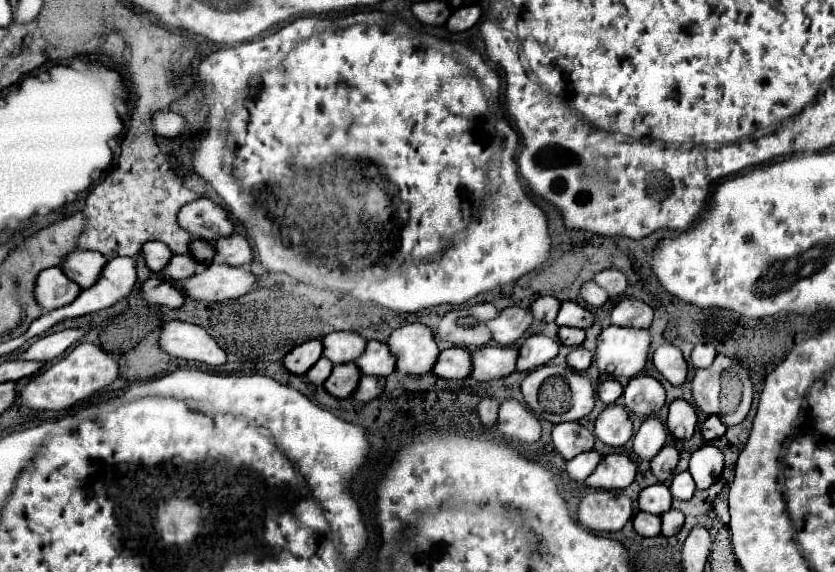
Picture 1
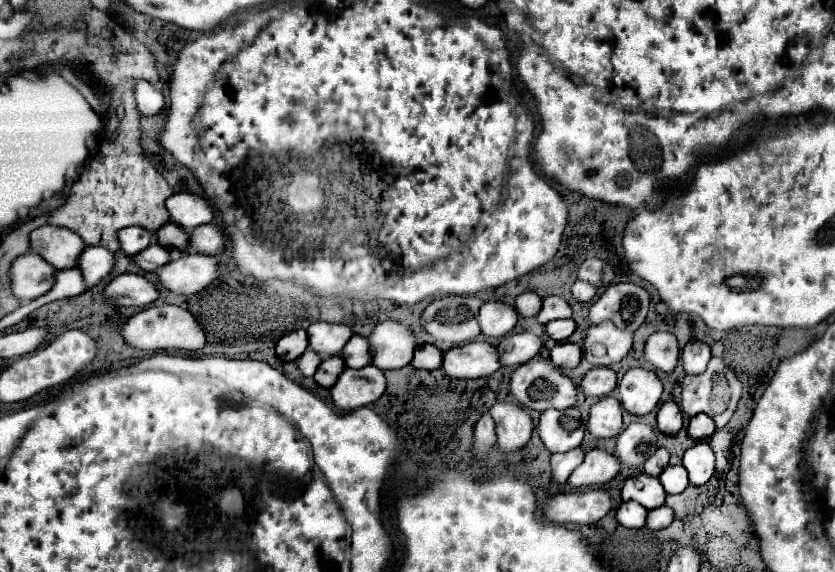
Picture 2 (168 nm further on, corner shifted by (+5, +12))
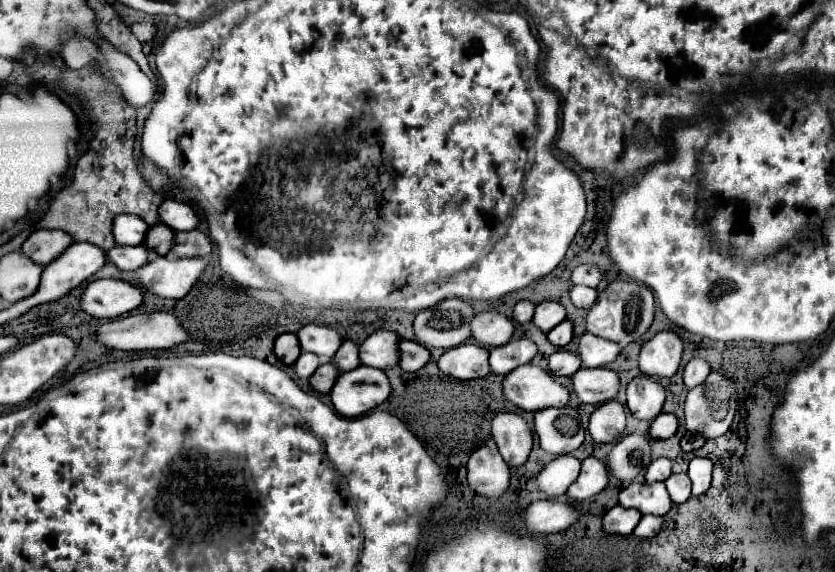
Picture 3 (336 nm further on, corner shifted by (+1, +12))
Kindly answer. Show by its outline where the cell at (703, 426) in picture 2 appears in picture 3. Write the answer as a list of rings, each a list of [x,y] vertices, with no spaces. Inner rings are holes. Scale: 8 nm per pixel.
[[[686,432],[680,446],[682,446],[682,452],[694,452],[698,448],[702,448],[706,442],[706,438],[702,434],[692,434],[692,432]]]

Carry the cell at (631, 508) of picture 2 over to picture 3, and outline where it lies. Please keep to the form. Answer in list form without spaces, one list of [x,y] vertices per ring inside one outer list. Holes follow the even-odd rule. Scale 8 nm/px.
[[[618,504],[606,512],[604,530],[612,532],[612,534],[630,534],[638,526],[640,518],[642,518],[642,514],[638,510],[624,508]]]

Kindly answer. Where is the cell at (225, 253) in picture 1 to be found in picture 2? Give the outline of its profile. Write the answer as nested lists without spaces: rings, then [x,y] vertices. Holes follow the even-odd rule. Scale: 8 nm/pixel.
[[[202,224],[190,232],[188,248],[194,248],[200,254],[216,256],[224,250],[224,246],[226,246],[226,238],[224,238],[222,230],[214,224]]]

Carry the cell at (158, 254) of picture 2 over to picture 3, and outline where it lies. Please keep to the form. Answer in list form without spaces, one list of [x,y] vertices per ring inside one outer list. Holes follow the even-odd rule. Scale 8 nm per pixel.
[[[114,246],[112,250],[106,252],[108,260],[116,264],[120,270],[138,270],[152,258],[152,250],[146,246]]]

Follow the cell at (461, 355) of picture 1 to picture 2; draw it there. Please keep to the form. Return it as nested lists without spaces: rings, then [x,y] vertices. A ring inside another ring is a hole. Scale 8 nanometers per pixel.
[[[422,344],[416,348],[410,364],[414,368],[422,368],[422,370],[436,370],[442,366],[442,352],[432,344]]]

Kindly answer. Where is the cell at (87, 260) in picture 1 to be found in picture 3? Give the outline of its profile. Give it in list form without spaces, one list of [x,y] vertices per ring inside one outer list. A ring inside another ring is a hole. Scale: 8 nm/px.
[[[38,228],[22,244],[22,254],[46,266],[52,260],[56,260],[58,254],[64,254],[64,250],[72,244],[74,244],[74,238],[70,234],[64,234],[62,230]]]

